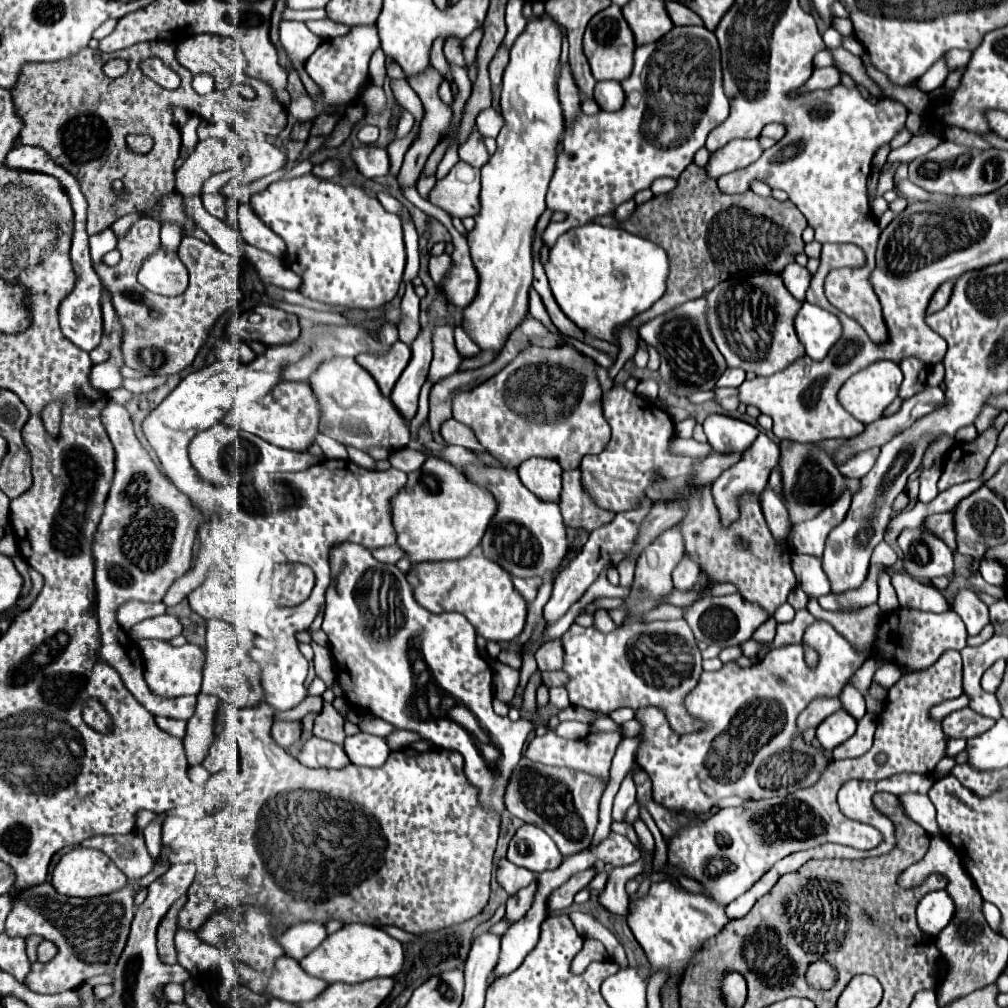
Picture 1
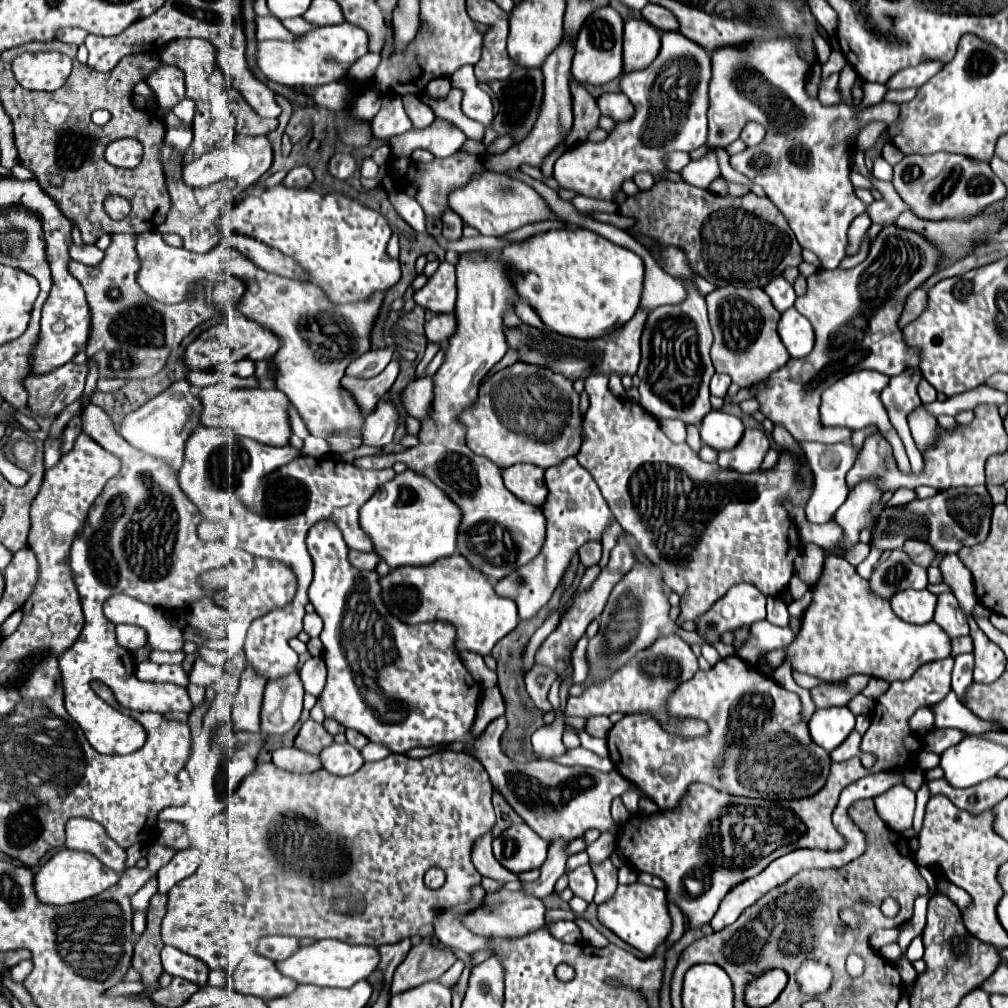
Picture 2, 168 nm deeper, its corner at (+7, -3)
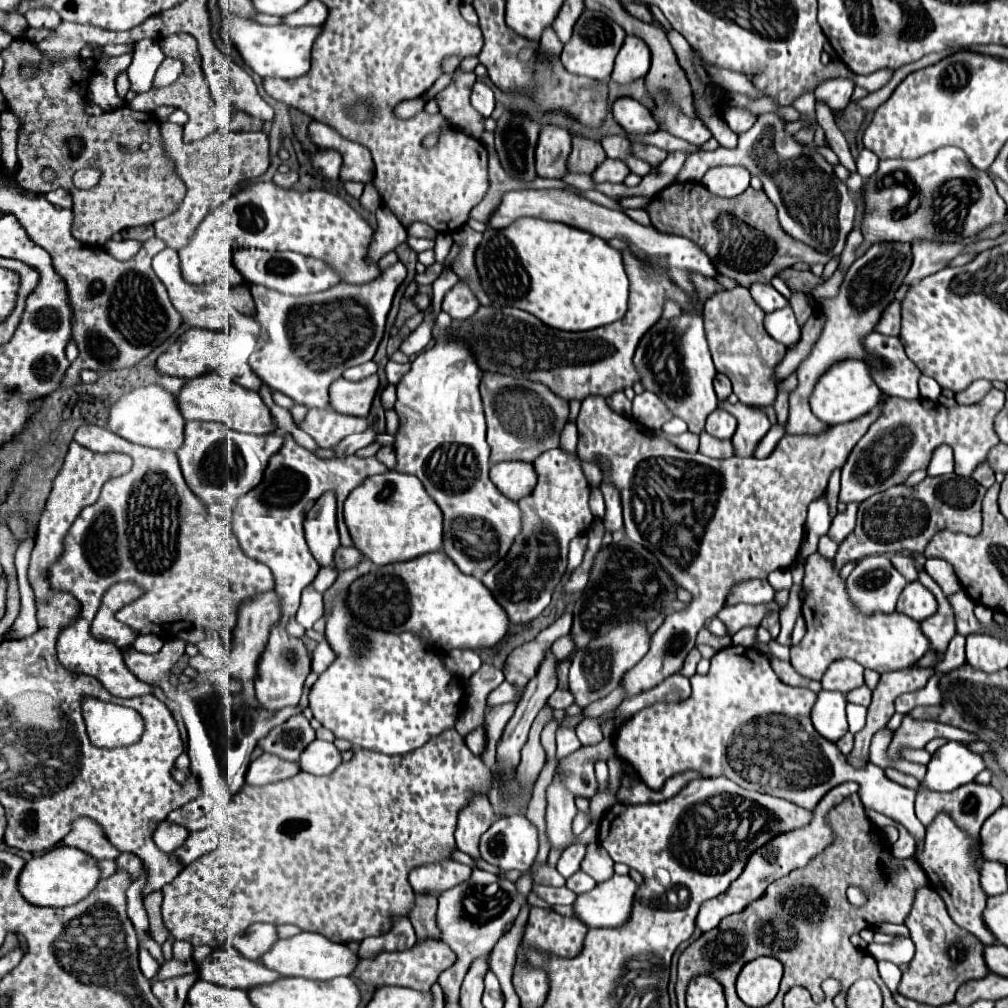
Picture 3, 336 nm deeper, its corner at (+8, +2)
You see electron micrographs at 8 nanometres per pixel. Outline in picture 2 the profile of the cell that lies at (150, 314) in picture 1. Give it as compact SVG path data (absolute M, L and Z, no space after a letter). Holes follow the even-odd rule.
M115 234L99 266L85 266L75 260L69 262L69 272L81 282L91 312L91 336L85 348L85 370L89 372L89 362L93 360L97 362L99 376L103 378L131 380L157 374L161 366L165 368L167 364L175 336L177 342L181 342L195 326L219 314L219 308L213 308L201 298L189 298L181 304L147 300L145 292L133 280L139 272L135 240L137 236L133 234Z

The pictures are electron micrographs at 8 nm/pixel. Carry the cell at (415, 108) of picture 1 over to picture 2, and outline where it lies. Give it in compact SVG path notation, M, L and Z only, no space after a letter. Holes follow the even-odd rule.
M407 94L403 96L405 110L413 124L413 128L427 128L435 120L435 114L430 107L425 105L419 97Z

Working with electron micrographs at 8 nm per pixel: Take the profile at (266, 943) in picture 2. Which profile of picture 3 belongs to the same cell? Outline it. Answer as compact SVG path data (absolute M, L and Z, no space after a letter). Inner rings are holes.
M254 923L246 929L242 937L236 937L232 941L232 949L240 951L248 959L260 959L266 951L272 949L272 943L278 941L276 925L270 923Z

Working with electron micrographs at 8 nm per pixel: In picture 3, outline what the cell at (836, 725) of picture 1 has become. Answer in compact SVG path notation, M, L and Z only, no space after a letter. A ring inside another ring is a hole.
M820 691L812 707L812 725L832 743L842 739L848 733L846 697L838 691Z

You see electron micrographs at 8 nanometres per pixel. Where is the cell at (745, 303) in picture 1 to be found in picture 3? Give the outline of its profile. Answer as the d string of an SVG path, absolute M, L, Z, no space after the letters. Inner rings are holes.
M744 287L714 293L704 303L704 327L716 371L732 381L734 393L744 405L766 407L776 399L774 367L782 361L786 347L766 333L764 315L766 313L756 307L750 291Z

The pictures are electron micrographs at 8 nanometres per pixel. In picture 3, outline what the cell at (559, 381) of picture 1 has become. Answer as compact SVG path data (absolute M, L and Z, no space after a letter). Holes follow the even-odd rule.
M484 373L480 381L480 395L488 425L488 445L492 449L490 461L528 461L534 463L538 455L548 449L560 447L560 435L568 421L570 407L566 399L560 399L544 383L536 383L524 377Z

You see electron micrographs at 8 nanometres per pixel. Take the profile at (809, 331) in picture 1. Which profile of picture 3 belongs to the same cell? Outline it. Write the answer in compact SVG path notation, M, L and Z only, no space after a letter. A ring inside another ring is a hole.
M790 305L768 313L764 319L764 327L778 343L782 343L786 347L796 345L800 341L800 325L798 325Z

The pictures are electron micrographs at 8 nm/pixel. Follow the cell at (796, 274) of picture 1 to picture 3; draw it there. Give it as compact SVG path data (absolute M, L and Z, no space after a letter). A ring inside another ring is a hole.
M754 283L750 287L750 293L754 297L754 301L766 311L766 313L772 313L776 309L782 309L788 305L788 299L778 293L770 283Z

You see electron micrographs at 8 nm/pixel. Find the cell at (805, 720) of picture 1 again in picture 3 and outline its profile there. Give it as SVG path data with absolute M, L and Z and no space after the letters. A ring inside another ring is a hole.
M840 659L828 667L822 677L822 689L848 693L860 685L864 685L864 667L852 659Z

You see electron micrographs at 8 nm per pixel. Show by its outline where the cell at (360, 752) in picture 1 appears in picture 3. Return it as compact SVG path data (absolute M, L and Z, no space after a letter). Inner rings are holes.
M316 739L300 755L300 767L312 775L330 775L342 763L342 753L334 743Z

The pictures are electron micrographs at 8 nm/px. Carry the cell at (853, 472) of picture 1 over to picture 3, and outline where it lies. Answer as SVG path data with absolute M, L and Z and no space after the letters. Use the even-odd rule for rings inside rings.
M992 389L976 405L956 405L944 407L928 399L896 399L886 397L882 403L880 417L870 425L866 435L856 443L848 461L842 467L842 487L840 501L864 501L874 493L886 491L898 483L904 483L914 471L926 469L932 451L940 445L950 445L954 449L954 473L970 477L980 463L986 461L990 447L1000 439L994 431L994 419L1004 407L1004 393Z

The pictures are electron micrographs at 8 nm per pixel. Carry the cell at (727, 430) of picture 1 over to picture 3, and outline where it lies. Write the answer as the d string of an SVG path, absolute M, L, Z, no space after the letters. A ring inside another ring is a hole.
M716 409L706 419L706 433L716 439L732 439L736 431L736 417L724 409Z

